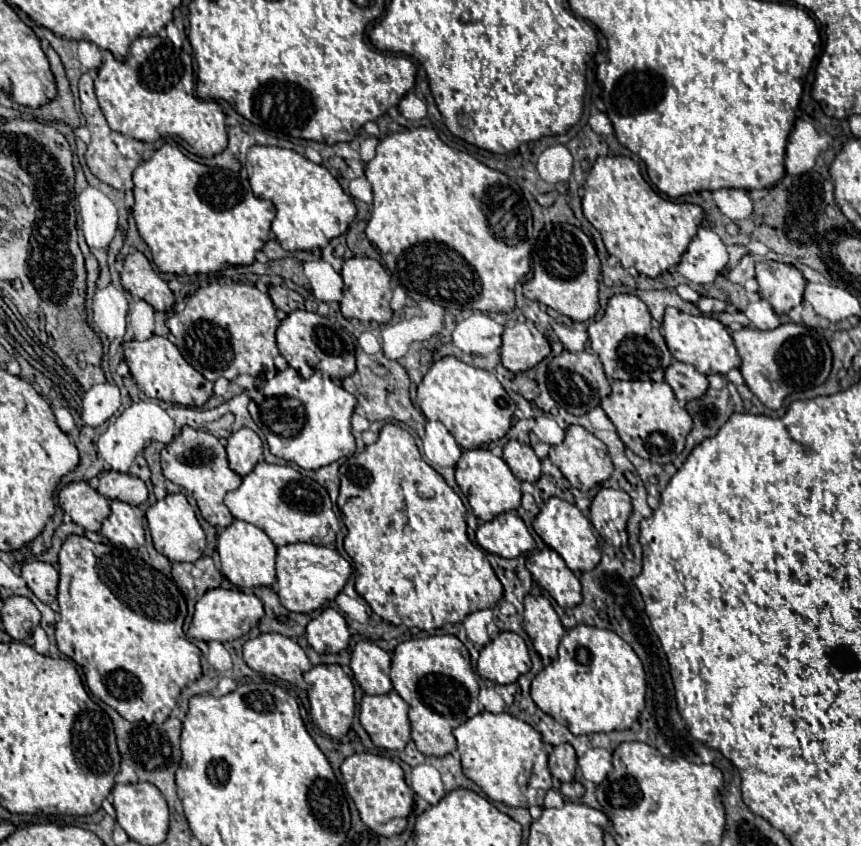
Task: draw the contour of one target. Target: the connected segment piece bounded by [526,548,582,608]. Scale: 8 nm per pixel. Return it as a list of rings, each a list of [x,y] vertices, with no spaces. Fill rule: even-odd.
[[[552,548],[530,552],[526,556],[526,568],[534,580],[558,602],[558,606],[572,608],[582,602],[580,580]]]

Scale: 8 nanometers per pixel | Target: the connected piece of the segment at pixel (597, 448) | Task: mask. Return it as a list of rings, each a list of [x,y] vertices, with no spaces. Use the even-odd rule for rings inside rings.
[[[570,426],[566,430],[564,442],[560,442],[556,446],[550,446],[550,460],[552,460],[552,464],[556,464],[560,468],[560,472],[564,474],[564,478],[574,488],[578,488],[582,492],[588,492],[592,486],[608,480],[610,474],[612,474],[612,470],[614,470],[612,460],[608,456],[608,450],[606,450],[606,444],[600,442],[594,434],[590,434],[582,426]]]

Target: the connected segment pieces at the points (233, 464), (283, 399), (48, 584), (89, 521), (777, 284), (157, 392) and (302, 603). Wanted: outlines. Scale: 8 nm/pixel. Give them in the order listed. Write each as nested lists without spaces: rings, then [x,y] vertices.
[[[240,428],[228,438],[226,452],[230,468],[236,474],[246,476],[258,462],[262,462],[262,440],[254,430]]]
[[[286,368],[250,400],[250,416],[274,456],[294,462],[304,470],[316,470],[354,454],[356,444],[350,426],[354,406],[356,398],[342,386],[336,386],[328,374],[316,370],[310,378],[302,378],[294,368]]]
[[[34,560],[22,566],[22,578],[26,580],[28,588],[44,602],[52,604],[56,600],[56,586],[58,586],[58,570],[52,564]]]
[[[70,482],[70,484],[66,484],[58,494],[58,504],[76,524],[80,524],[82,528],[92,530],[92,532],[98,532],[102,520],[110,514],[110,500],[104,498],[102,494],[98,494],[88,482]]]
[[[758,262],[756,280],[760,284],[758,294],[768,300],[776,314],[788,314],[794,306],[802,304],[806,278],[802,272],[784,262]]]
[[[152,336],[144,342],[130,340],[124,342],[124,360],[138,388],[156,400],[182,406],[204,406],[212,396],[212,382],[208,382],[200,372],[196,372],[180,354],[180,350],[164,336]]]
[[[296,542],[278,548],[276,556],[276,580],[278,580],[278,596],[284,608],[292,612],[314,612],[326,606],[342,592],[348,576],[352,574],[352,566],[332,548]]]

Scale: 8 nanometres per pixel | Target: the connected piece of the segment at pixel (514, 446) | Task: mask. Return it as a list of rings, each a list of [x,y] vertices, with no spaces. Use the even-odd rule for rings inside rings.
[[[510,440],[504,446],[504,460],[518,480],[536,482],[540,478],[540,460],[534,454],[532,446],[520,444],[518,440]]]

